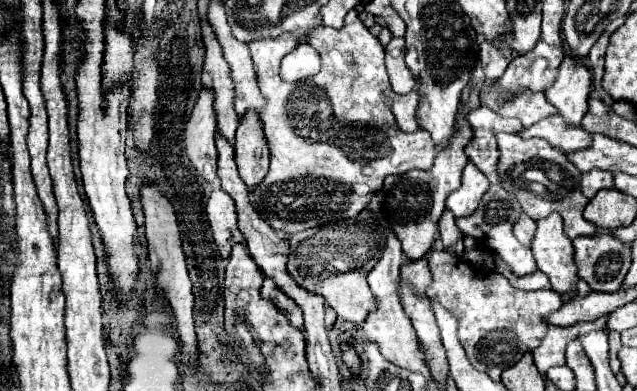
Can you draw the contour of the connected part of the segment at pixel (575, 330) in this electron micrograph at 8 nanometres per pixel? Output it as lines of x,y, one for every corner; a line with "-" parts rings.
605,315
597,321
591,321
591,323
575,323
565,329
549,325
549,331
543,337
541,345
537,349
533,349
533,361
535,361
537,369
545,375
547,369
551,369
555,365
565,365
567,343
581,337
581,333
591,333
593,329
605,329
607,319
609,319
609,315

